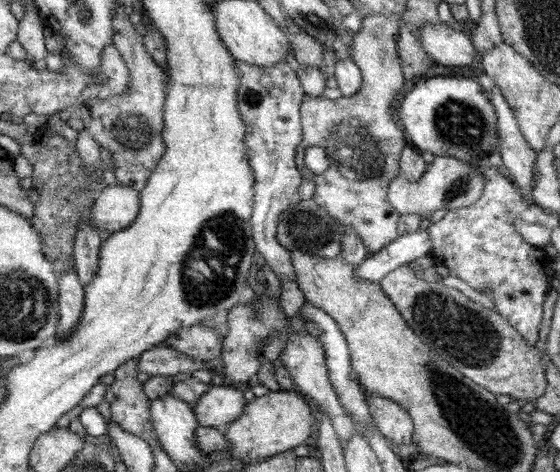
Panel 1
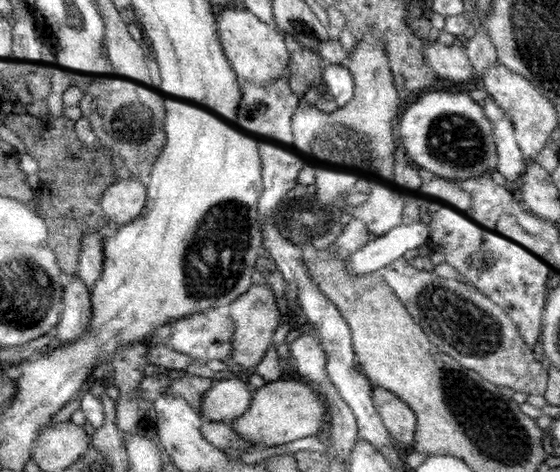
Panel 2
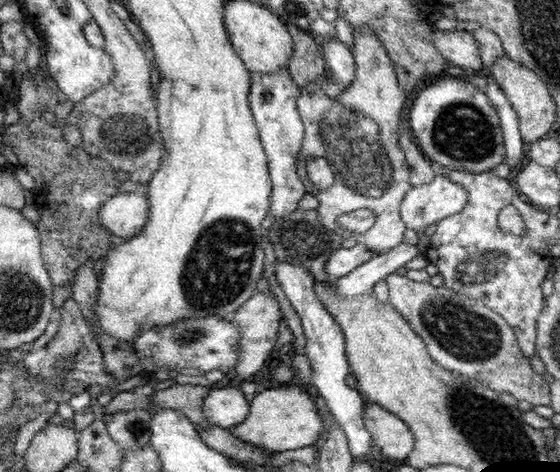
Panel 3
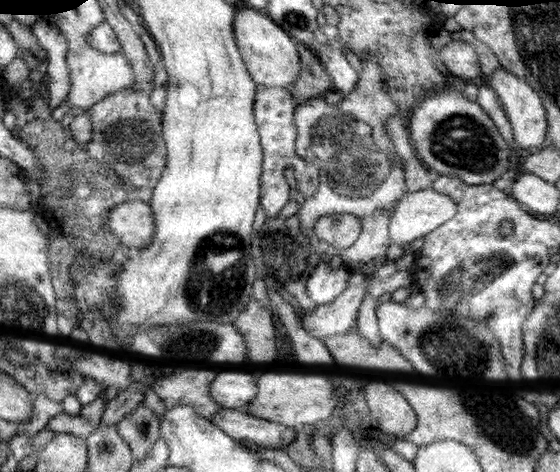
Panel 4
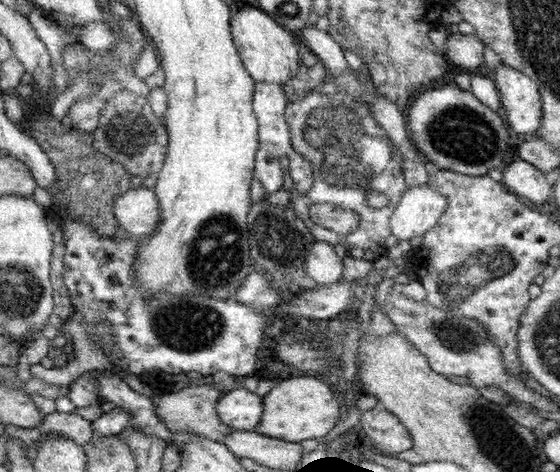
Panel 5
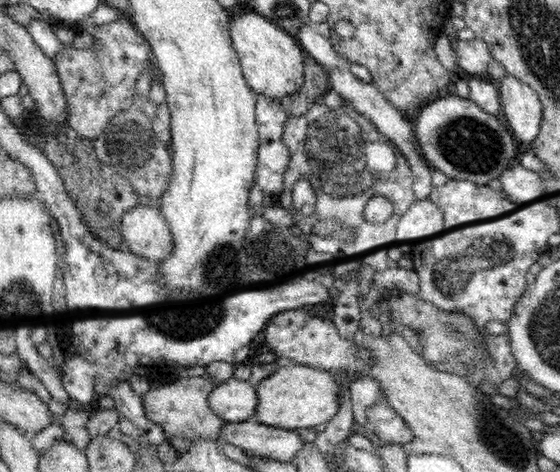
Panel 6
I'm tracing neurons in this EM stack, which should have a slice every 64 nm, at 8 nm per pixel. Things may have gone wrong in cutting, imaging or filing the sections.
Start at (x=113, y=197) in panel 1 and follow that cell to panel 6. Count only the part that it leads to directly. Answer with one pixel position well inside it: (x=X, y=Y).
(x=145, y=232)

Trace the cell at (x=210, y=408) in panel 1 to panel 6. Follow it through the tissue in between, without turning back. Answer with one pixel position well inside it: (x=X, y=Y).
(x=233, y=401)

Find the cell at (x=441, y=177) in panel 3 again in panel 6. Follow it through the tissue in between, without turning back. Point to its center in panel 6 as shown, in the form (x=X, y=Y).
(x=422, y=225)

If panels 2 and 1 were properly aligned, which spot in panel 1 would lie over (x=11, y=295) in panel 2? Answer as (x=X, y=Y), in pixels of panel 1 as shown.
(x=7, y=305)

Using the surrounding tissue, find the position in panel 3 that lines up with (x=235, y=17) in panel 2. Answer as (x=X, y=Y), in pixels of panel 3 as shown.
(x=237, y=5)

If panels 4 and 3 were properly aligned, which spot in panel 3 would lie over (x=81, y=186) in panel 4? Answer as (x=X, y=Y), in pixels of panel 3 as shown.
(x=79, y=182)

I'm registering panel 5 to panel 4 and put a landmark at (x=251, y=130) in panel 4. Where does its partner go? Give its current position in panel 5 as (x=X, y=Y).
(x=248, y=120)

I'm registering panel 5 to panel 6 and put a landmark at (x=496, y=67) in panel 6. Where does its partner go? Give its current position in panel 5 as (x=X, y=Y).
(x=493, y=60)

